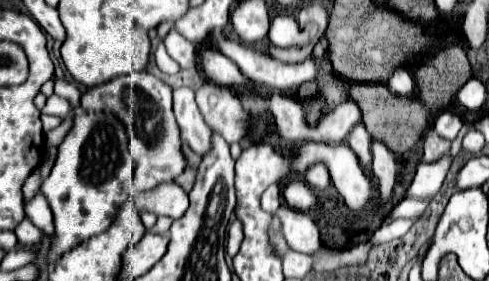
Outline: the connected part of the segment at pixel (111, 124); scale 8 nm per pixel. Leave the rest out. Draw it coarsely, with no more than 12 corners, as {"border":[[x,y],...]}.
{"border":[[111,111],[75,113],[43,193],[47,263],[105,233],[135,163]]}

